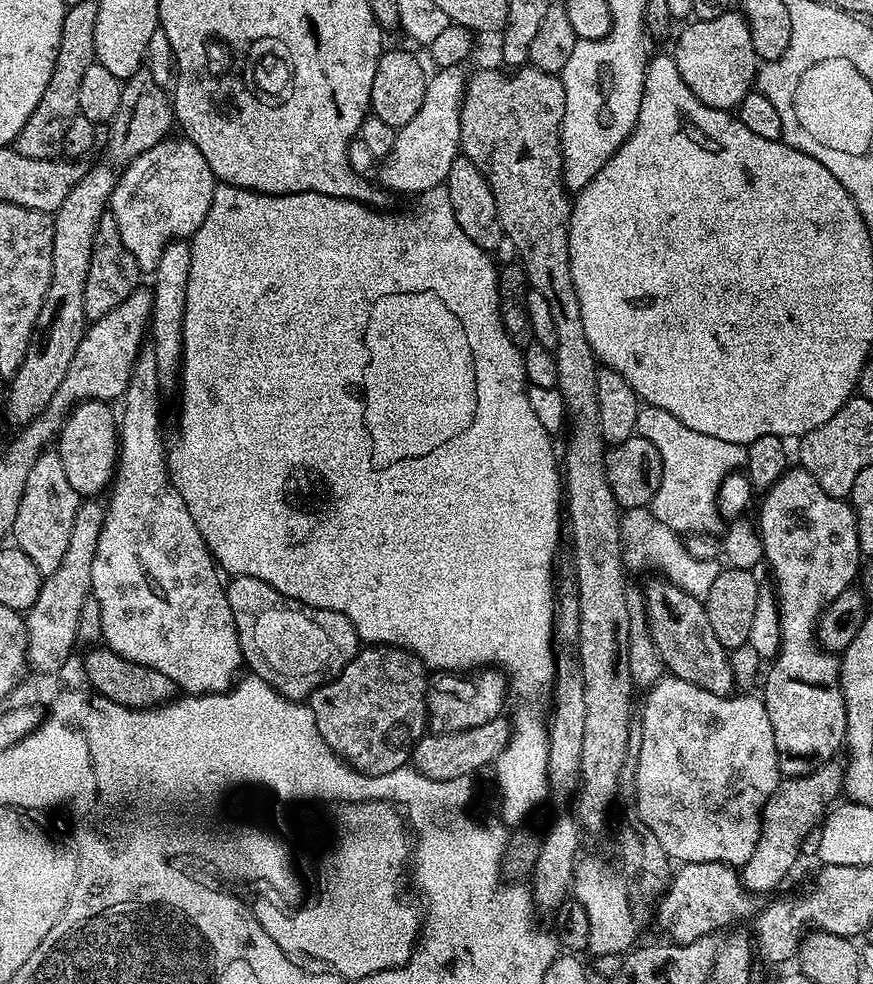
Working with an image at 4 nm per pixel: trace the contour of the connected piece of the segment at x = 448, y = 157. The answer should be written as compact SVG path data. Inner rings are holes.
M463 67L442 68L431 73L426 86L426 98L422 102L422 110L406 122L396 133L394 150L379 161L379 183L389 193L416 192L423 194L431 188L439 188L450 174L450 166L454 166L460 151L460 111L464 101L464 85L466 72Z

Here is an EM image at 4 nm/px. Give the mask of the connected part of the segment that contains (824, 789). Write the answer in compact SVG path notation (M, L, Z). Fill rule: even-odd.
M829 762L818 765L813 772L781 779L777 788L770 794L769 800L764 804L762 813L760 813L758 842L754 846L754 852L750 855L749 860L742 867L742 884L747 891L753 894L768 892L771 888L778 887L791 874L792 867L796 864L796 859L801 859L800 847L806 838L806 834L817 831L824 817L828 815L830 809L837 803L844 786L845 775L845 769L841 765L839 768L836 762Z

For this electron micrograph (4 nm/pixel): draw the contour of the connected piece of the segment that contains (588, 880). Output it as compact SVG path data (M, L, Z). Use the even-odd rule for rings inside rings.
M581 855L572 869L572 886L570 889L573 899L582 903L589 919L589 943L587 951L593 953L593 957L623 955L635 945L638 925L633 919L627 896L627 886L621 873L614 869L598 856Z

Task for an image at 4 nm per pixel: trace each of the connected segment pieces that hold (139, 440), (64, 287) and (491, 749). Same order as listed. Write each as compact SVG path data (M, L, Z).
M151 346L141 347L138 358L132 364L130 382L122 397L124 413L121 411L118 416L120 454L116 468L116 479L111 489L111 492L113 491L112 502L107 503L102 534L98 534L98 550L94 550L91 599L96 600L102 610L100 635L107 647L112 648L119 656L130 662L138 662L142 666L150 666L154 670L166 674L166 678L173 680L177 689L183 690L185 693L207 696L209 692L227 692L236 683L242 672L244 655L238 642L238 630L234 626L234 614L230 614L230 602L228 601L225 581L223 579L220 581L221 573L218 571L216 561L212 559L212 552L206 546L206 542L202 538L182 494L178 494L178 490L172 485L172 477L168 474L169 449L164 448L164 432L160 429L160 395L162 395L162 389L158 378L158 362L154 358L154 350Z
M145 66L138 74L134 74L128 80L123 81L120 89L120 101L118 102L118 114L107 125L108 131L108 156L112 164L100 164L97 168L89 167L84 177L66 194L62 206L51 217L52 221L52 273L50 274L50 286L44 295L44 301L40 307L40 313L36 319L36 326L32 330L32 337L28 343L26 354L22 358L22 366L11 377L12 385L8 388L8 397L4 400L4 412L8 420L15 426L29 424L36 420L50 406L50 398L54 398L54 390L58 390L62 378L66 378L66 370L70 370L70 362L78 351L78 342L82 342L86 325L89 323L88 315L84 313L84 295L86 294L86 274L90 274L90 258L94 250L94 238L98 230L98 222L110 208L112 191L118 179L118 170L123 170L133 164L146 150L153 148L158 142L162 142L174 128L174 113L169 93L164 93L162 85L156 81L156 76Z
M507 719L491 720L482 726L457 732L432 732L426 734L412 746L411 767L417 768L431 780L463 780L475 777L479 768L495 765L508 741L510 724Z

